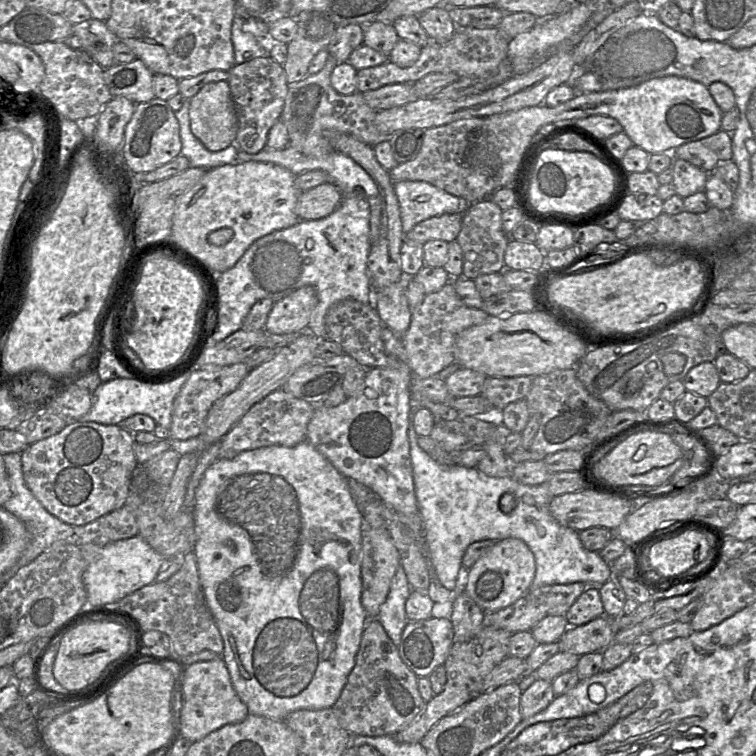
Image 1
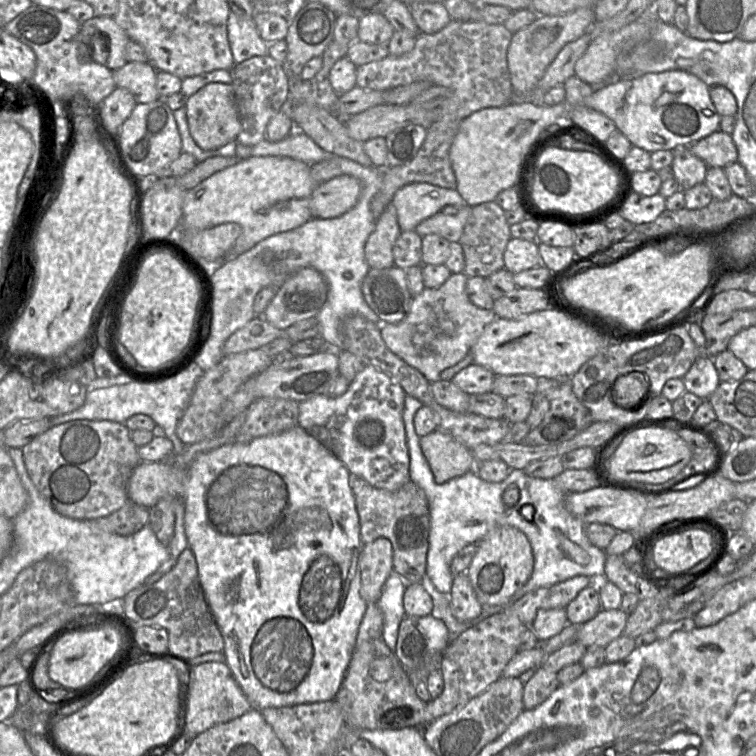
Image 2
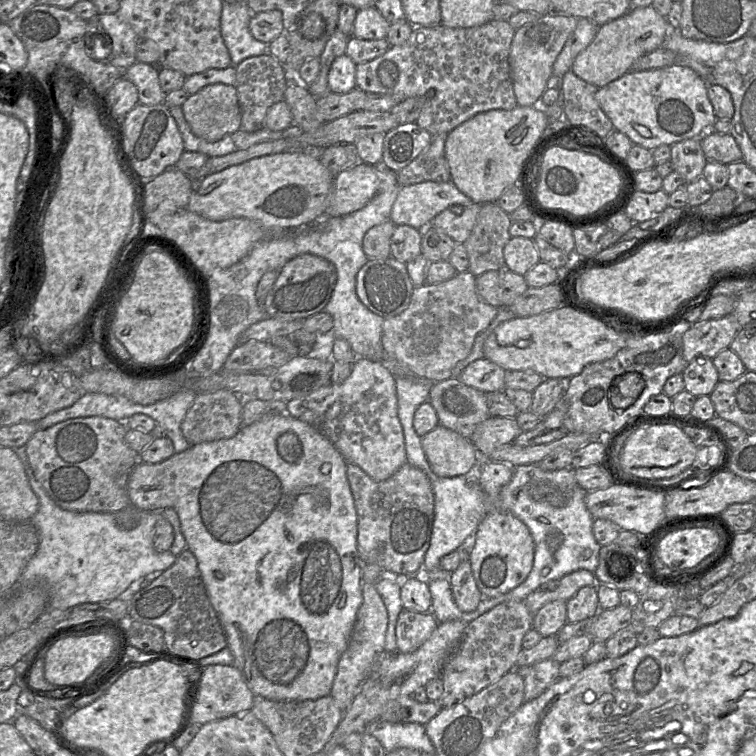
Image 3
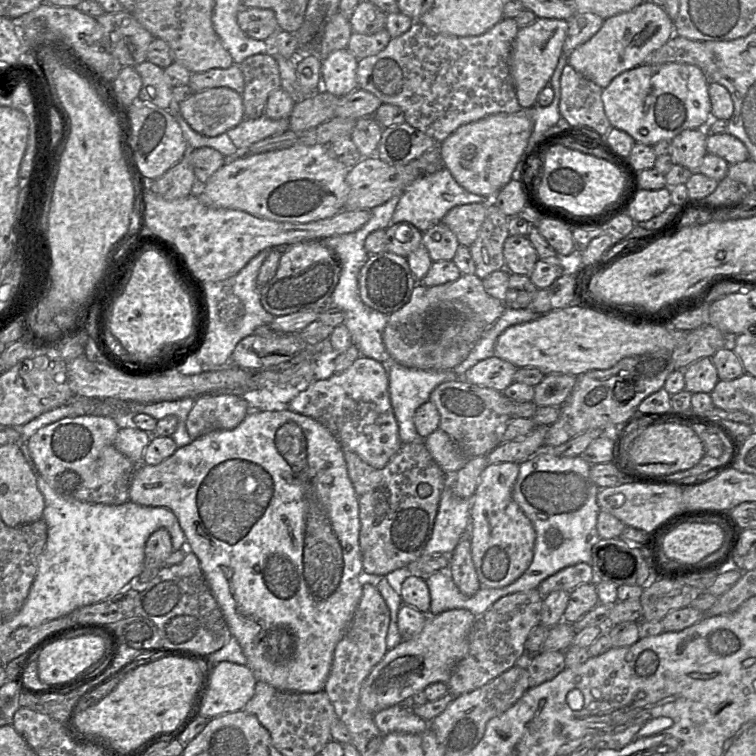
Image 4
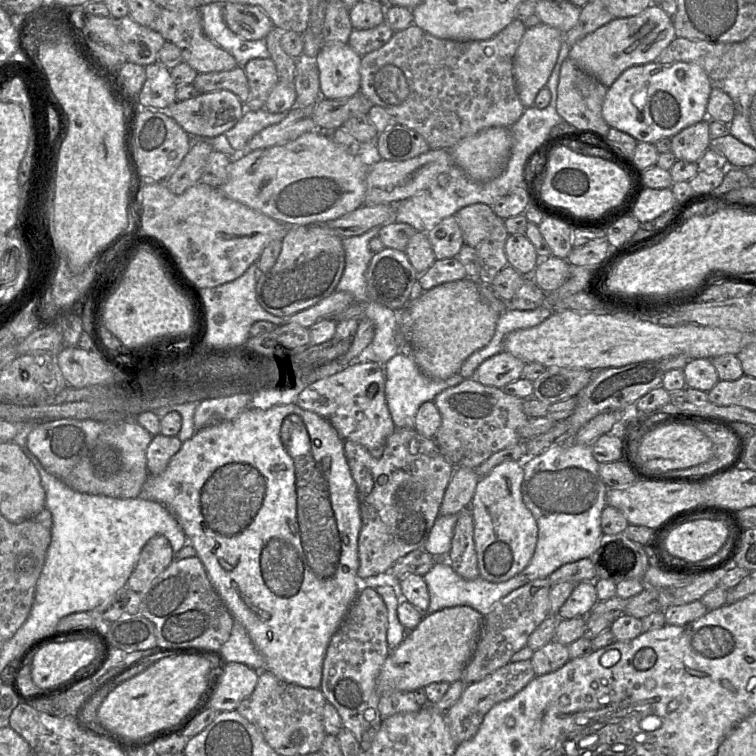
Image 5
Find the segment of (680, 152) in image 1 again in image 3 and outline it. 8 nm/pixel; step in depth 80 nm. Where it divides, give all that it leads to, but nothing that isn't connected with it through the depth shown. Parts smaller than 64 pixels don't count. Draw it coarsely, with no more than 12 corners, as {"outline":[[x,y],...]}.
{"outline":[[707,132],[701,148],[708,161],[730,164],[742,152],[731,134]]}

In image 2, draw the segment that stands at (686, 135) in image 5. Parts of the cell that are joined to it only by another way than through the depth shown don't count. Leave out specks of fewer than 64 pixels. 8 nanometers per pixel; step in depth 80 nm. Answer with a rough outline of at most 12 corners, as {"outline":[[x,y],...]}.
{"outline":[[689,146],[673,151],[681,191],[704,183],[709,168]]}

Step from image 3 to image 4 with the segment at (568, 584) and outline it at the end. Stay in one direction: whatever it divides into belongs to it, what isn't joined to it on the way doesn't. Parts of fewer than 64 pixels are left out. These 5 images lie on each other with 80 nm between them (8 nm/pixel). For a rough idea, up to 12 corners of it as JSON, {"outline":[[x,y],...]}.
{"outline":[[590,564],[566,567],[537,587],[544,599],[553,591],[571,592],[594,583]]}

